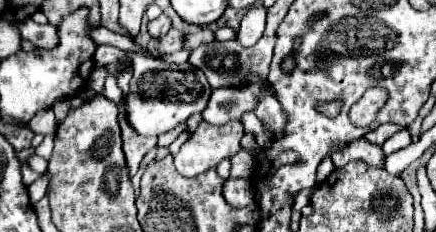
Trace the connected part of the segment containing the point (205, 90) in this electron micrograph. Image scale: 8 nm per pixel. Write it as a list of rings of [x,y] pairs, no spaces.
[[[133,56],[133,78],[127,96],[127,120],[143,136],[159,136],[173,130],[177,124],[185,122],[191,114],[203,112],[211,86],[201,70],[195,70],[189,62],[165,64],[159,58]]]

